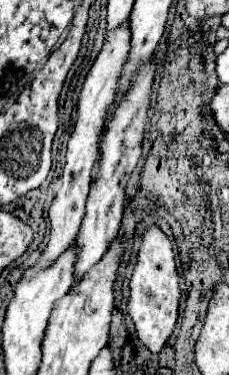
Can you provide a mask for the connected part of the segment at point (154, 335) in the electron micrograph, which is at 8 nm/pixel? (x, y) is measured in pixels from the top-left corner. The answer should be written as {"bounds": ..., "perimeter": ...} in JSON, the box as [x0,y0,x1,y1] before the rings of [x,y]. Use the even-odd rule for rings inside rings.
{"bounds":[128,225,180,353],"perimeter":[[[148,225],[142,235],[142,243],[140,243],[136,265],[130,279],[128,315],[136,325],[138,339],[152,353],[158,353],[164,347],[166,339],[172,335],[178,319],[178,301],[180,301],[180,287],[178,287],[172,243],[158,225]]]}

